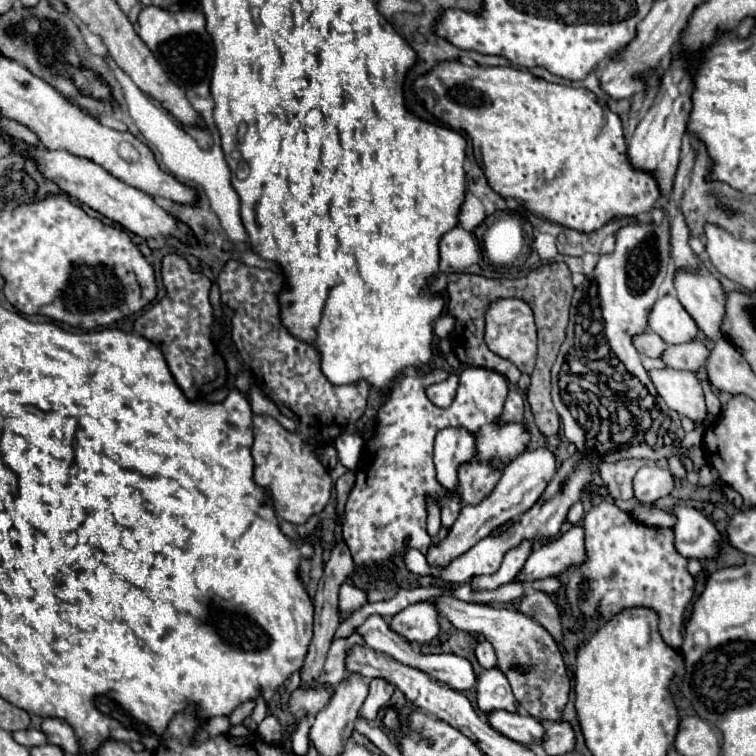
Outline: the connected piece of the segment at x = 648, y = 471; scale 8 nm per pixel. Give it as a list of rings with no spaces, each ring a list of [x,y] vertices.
[[[644,465],[634,477],[634,497],[644,503],[654,503],[660,497],[670,495],[674,489],[674,477],[670,469]]]

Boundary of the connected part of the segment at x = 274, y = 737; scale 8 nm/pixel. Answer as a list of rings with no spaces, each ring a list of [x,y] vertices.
[[[268,715],[260,725],[258,725],[258,731],[262,741],[266,743],[278,743],[280,741],[280,723],[274,715]]]

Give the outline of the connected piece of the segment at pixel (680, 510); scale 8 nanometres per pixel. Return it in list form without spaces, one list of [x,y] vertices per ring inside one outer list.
[[[674,505],[670,513],[676,517],[672,527],[674,545],[682,557],[708,559],[718,555],[720,535],[702,511],[686,505]]]

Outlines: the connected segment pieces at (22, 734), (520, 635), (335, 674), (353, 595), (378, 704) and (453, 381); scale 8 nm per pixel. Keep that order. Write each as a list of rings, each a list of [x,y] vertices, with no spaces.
[[[24,729],[24,731],[16,731],[12,735],[14,735],[16,743],[20,743],[24,747],[34,747],[34,745],[46,743],[46,735],[42,731],[36,731],[36,729]]]
[[[440,595],[434,597],[432,603],[436,609],[448,617],[448,621],[466,633],[478,633],[484,635],[486,641],[492,643],[498,667],[508,677],[514,697],[518,699],[520,707],[524,707],[532,717],[540,721],[558,721],[562,715],[562,709],[568,701],[570,693],[570,681],[566,673],[566,665],[562,661],[562,653],[552,639],[552,635],[538,625],[532,617],[512,611],[512,609],[498,609],[490,605],[478,605],[478,603],[466,603],[452,595]]]
[[[354,633],[352,637],[348,639],[338,639],[330,645],[328,649],[328,655],[326,655],[326,663],[324,663],[324,669],[322,669],[322,675],[318,677],[318,683],[320,685],[330,685],[334,687],[336,683],[340,683],[344,679],[344,673],[346,673],[346,667],[344,667],[344,657],[346,657],[346,651],[352,647],[352,645],[364,645],[364,639]]]
[[[342,585],[340,587],[340,611],[342,615],[350,615],[354,611],[358,611],[362,605],[366,605],[366,591],[358,591],[356,587],[350,585]]]
[[[372,679],[370,681],[370,693],[360,709],[360,717],[364,717],[366,721],[374,721],[378,717],[380,709],[388,705],[392,693],[394,693],[394,687],[388,685],[384,679]]]
[[[450,375],[446,381],[442,383],[434,383],[426,389],[426,395],[430,401],[440,408],[448,408],[456,395],[456,387],[458,387],[458,377]]]

